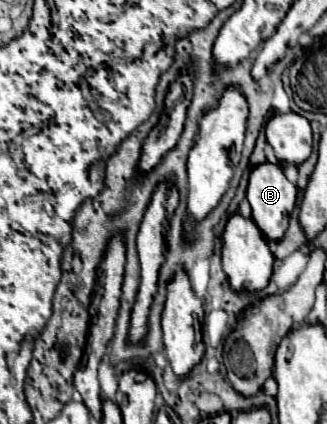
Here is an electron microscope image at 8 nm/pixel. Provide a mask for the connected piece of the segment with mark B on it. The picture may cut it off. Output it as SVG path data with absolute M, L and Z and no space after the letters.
M264 162L252 170L248 190L246 190L246 198L248 198L250 208L252 208L252 220L258 226L258 230L264 234L266 240L276 240L276 242L282 240L282 236L288 228L290 212L296 206L296 194L298 194L298 190L292 182L288 182L282 166Z

